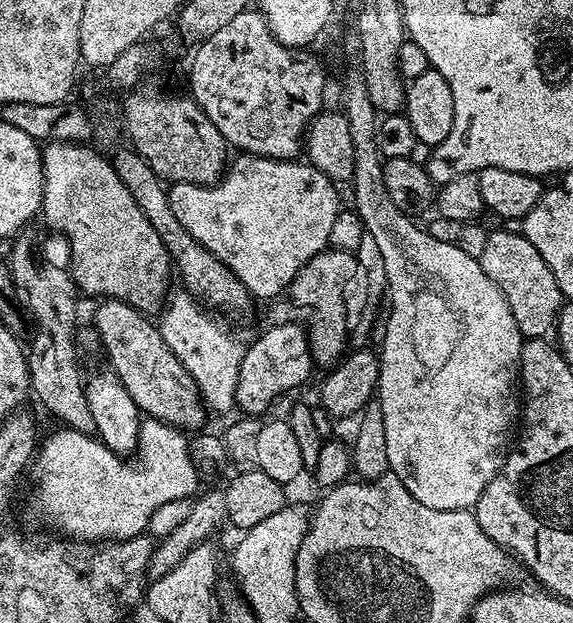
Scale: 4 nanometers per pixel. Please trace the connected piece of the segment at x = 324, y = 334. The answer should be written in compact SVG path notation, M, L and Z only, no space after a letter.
M331 247L314 256L291 281L289 296L295 306L308 312L309 323L305 328L312 362L316 366L334 366L348 348L349 336L342 292L353 281L356 269L358 263L354 252Z

